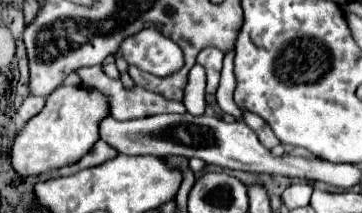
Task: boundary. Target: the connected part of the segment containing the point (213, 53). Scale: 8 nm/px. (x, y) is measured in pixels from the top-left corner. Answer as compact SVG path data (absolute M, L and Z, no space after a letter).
M204 47L202 53L198 53L198 63L206 69L208 73L208 85L206 93L216 93L218 83L220 83L220 71L222 71L222 59L224 53L218 47Z

